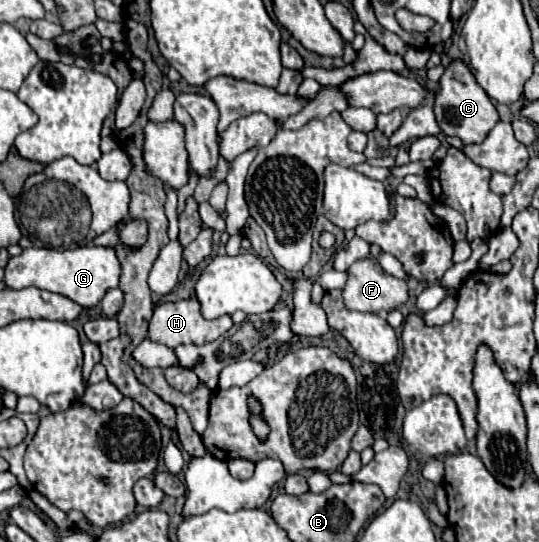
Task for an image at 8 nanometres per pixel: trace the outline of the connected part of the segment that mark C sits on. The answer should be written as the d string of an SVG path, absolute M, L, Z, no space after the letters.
M452 60L446 72L442 74L440 88L434 96L434 114L436 114L440 130L446 136L458 136L462 142L468 142L468 144L482 142L486 134L494 128L494 124L498 122L498 112L492 100L478 86L478 82L474 82L470 68L462 60Z

